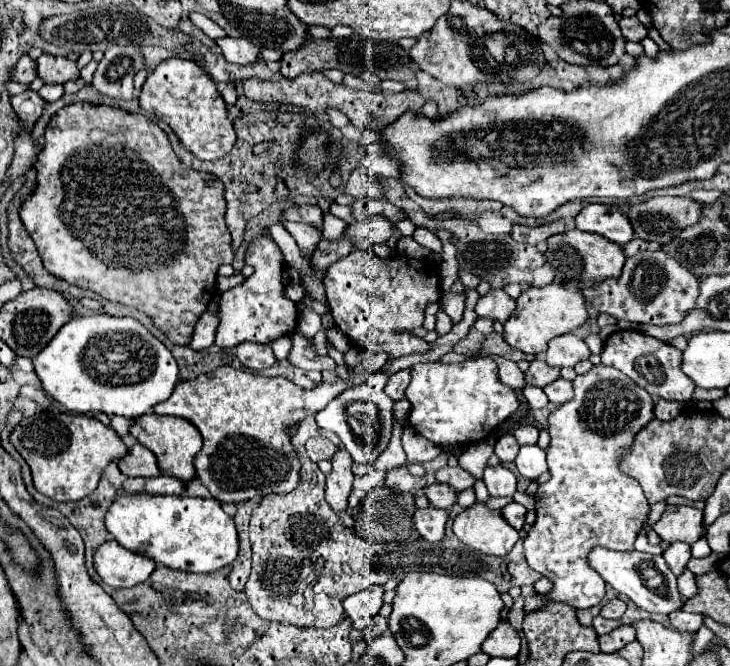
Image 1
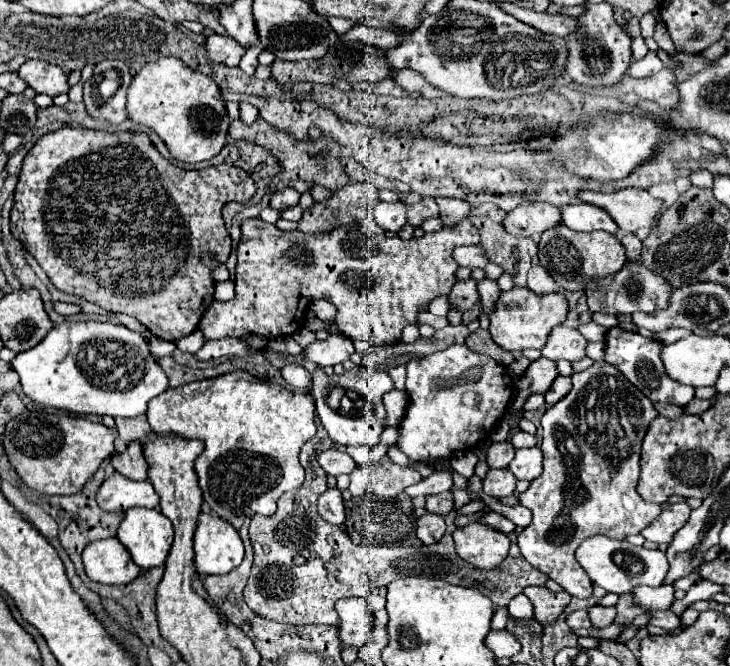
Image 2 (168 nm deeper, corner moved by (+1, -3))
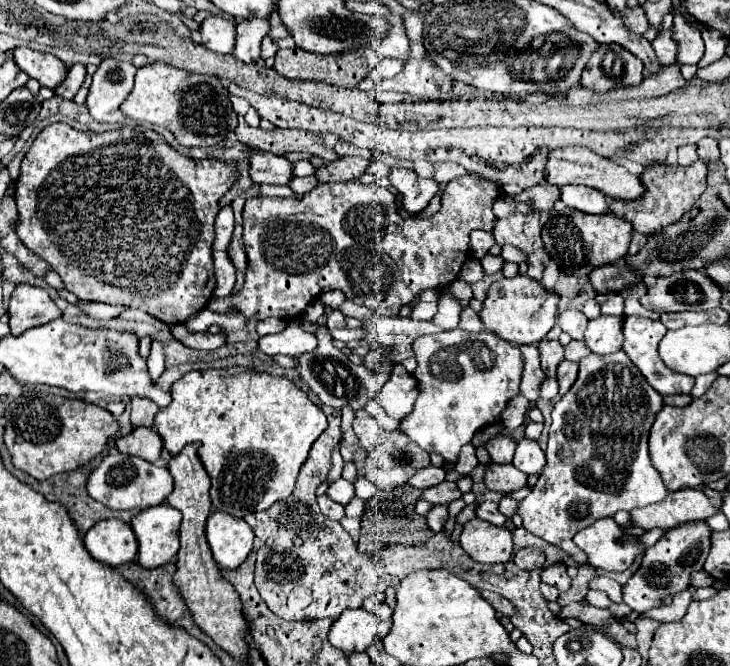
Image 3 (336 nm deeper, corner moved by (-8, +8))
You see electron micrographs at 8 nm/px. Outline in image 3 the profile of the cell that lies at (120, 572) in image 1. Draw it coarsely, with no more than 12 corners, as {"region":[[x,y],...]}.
{"region":[[120,519],[96,523],[84,545],[112,567],[134,561],[138,541]]}

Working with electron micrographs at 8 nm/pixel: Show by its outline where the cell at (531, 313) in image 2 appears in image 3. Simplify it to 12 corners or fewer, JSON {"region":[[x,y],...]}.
{"region":[[516,275],[490,285],[484,329],[534,345],[556,323],[558,295]]}

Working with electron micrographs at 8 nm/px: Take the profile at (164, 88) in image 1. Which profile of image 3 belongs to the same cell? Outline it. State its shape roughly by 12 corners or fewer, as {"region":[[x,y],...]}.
{"region":[[164,63],[136,71],[120,109],[186,147],[236,127],[220,79]]}

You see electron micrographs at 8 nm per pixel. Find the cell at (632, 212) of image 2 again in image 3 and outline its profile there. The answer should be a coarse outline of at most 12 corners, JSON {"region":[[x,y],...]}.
{"region":[[586,147],[548,153],[550,185],[588,185],[612,199],[638,199],[638,175]]}

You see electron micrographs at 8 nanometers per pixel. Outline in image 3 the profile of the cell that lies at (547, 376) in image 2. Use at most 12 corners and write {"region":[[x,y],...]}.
{"region":[[558,341],[538,343],[540,361],[548,377],[556,377],[556,367],[564,359]]}

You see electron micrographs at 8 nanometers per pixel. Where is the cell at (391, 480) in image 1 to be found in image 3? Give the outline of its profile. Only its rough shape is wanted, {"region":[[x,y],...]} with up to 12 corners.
{"region":[[354,419],[368,453],[364,477],[382,491],[404,485],[430,465],[428,453],[400,429]]}

